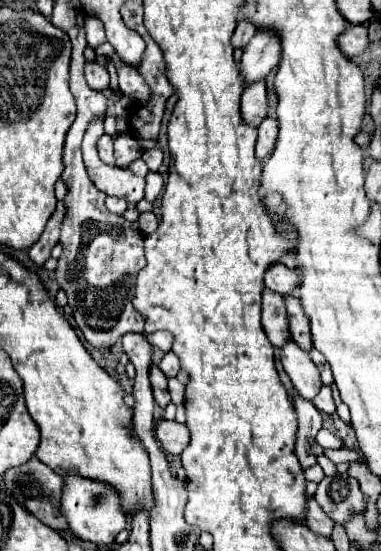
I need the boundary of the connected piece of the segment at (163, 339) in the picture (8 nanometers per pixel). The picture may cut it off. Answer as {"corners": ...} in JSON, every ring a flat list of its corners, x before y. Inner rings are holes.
{"corners":[[155,331,151,335,147,335,149,343,155,347,155,349,161,349,163,353,171,351,171,345,173,345,173,335,171,333,165,333,165,331]]}

